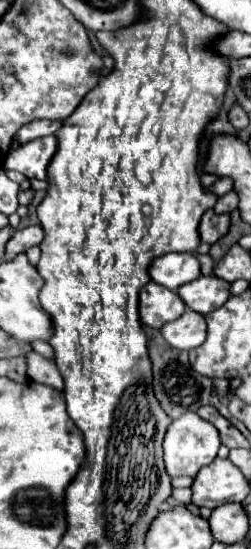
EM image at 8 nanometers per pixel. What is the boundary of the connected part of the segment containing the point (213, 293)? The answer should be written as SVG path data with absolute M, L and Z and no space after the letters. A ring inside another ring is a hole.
M201 276L185 286L181 286L177 292L181 294L183 302L199 312L199 314L209 314L215 308L221 308L229 300L229 288L231 284L217 278L217 276Z

